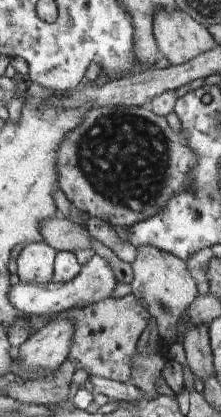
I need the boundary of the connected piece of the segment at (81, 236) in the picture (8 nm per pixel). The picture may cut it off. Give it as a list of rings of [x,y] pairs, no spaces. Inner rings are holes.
[[[49,218],[39,224],[43,241],[56,251],[75,252],[91,248],[91,234],[69,219]]]

